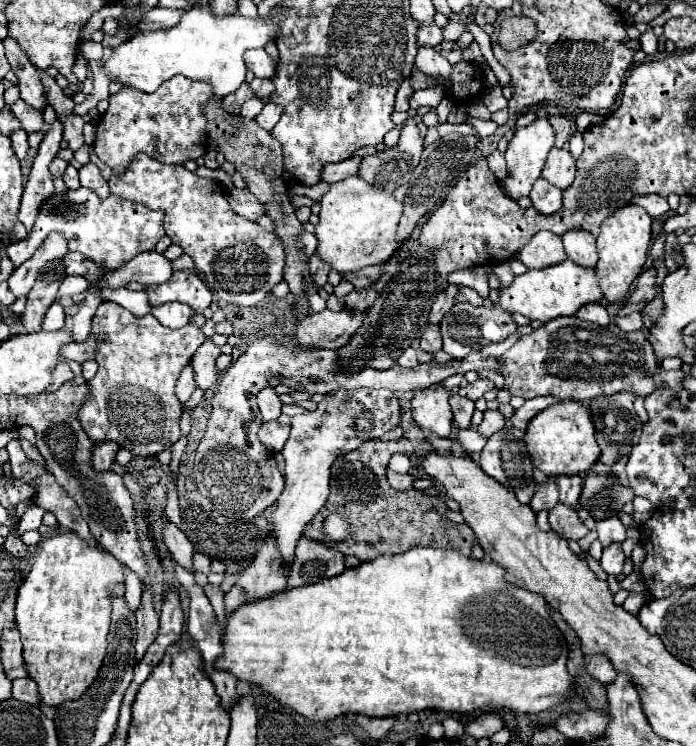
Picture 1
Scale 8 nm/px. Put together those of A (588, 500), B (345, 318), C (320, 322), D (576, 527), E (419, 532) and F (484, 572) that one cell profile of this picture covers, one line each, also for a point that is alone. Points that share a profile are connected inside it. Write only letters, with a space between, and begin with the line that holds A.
A
B C
D
E
F

